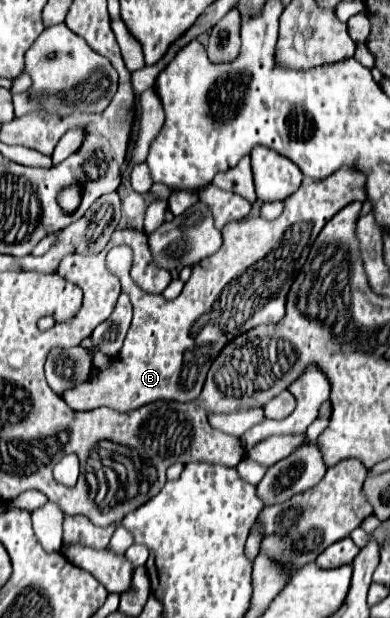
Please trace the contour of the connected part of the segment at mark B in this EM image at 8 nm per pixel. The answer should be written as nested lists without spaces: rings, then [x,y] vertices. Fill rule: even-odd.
[[[340,168],[338,172],[334,172],[332,176],[328,176],[326,180],[320,180],[320,182],[312,182],[310,178],[304,178],[302,186],[292,196],[288,196],[284,200],[284,212],[276,220],[264,220],[258,216],[258,218],[242,218],[242,220],[234,220],[234,222],[226,224],[222,228],[222,236],[224,236],[222,248],[216,254],[212,254],[210,258],[204,258],[198,264],[194,264],[192,276],[186,282],[182,294],[170,302],[165,300],[162,295],[146,293],[134,284],[130,277],[133,252],[128,246],[112,248],[107,254],[106,265],[114,276],[120,278],[121,290],[130,296],[132,306],[134,306],[134,320],[132,320],[132,326],[124,340],[124,346],[120,350],[120,354],[114,358],[114,362],[110,364],[110,368],[102,370],[96,380],[90,378],[88,382],[76,386],[74,390],[66,390],[62,394],[64,402],[72,410],[82,410],[82,412],[94,410],[100,406],[108,406],[116,412],[132,412],[132,410],[142,408],[154,400],[192,402],[194,398],[198,398],[202,392],[206,374],[210,370],[210,364],[222,352],[226,342],[232,342],[234,338],[238,338],[238,334],[244,334],[260,324],[276,324],[286,316],[286,298],[288,298],[290,286],[294,284],[300,268],[304,266],[310,246],[314,244],[318,232],[338,210],[342,210],[346,204],[350,204],[354,200],[360,200],[360,202],[366,200],[364,176],[354,168]],[[248,270],[254,276],[252,282],[256,282],[254,286],[258,286],[258,290],[252,292],[254,296],[252,294],[246,294],[246,296],[254,298],[254,300],[248,300],[246,296],[230,296],[228,298],[228,294],[224,294],[226,286],[232,280],[246,274]]]

